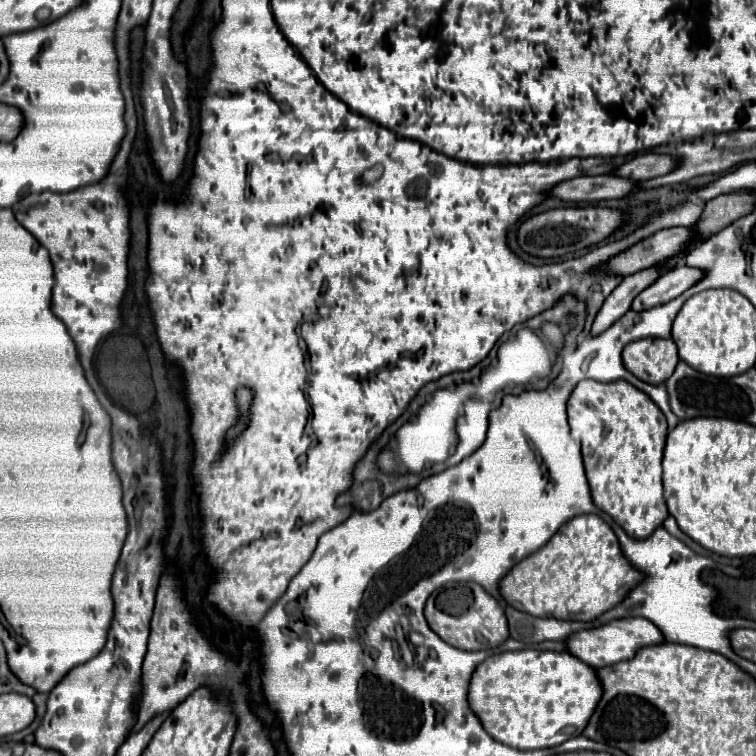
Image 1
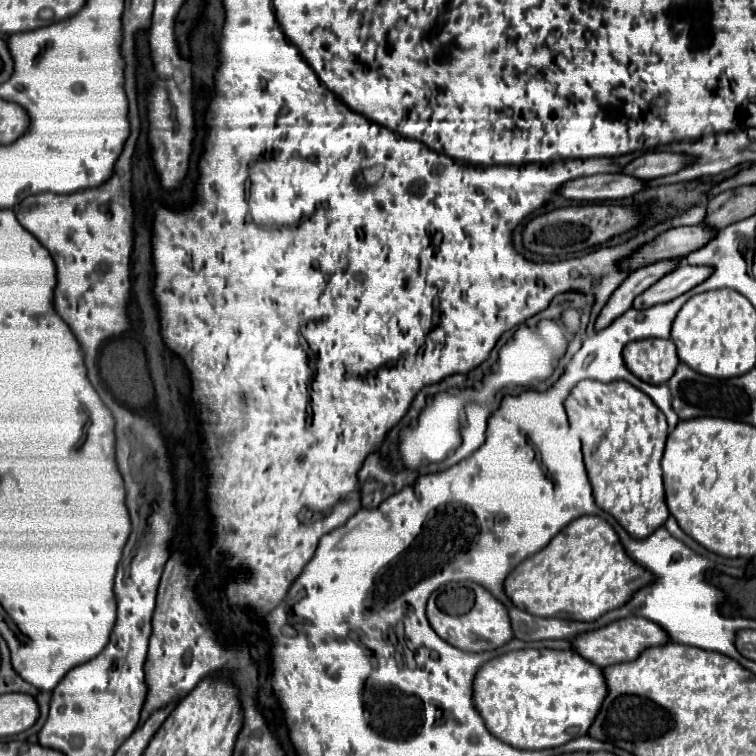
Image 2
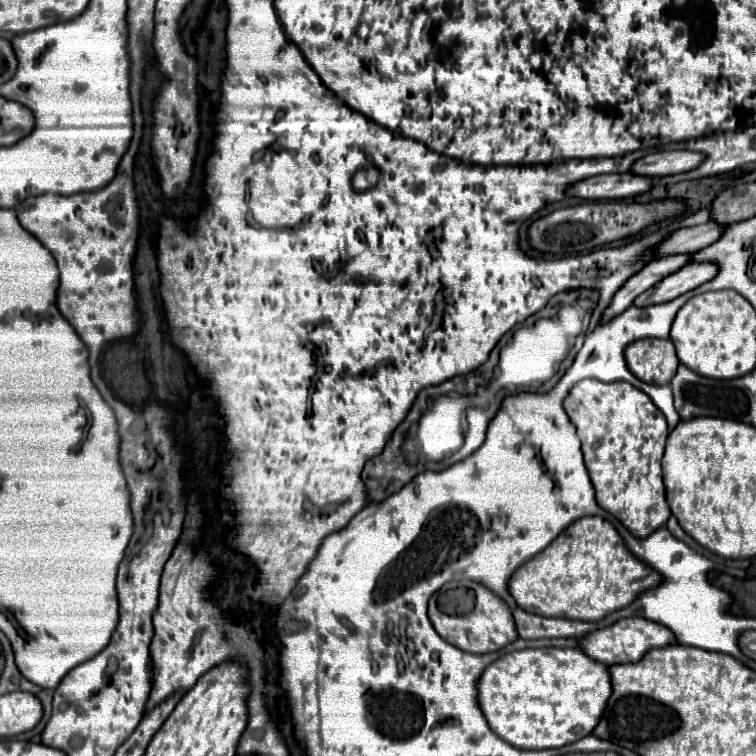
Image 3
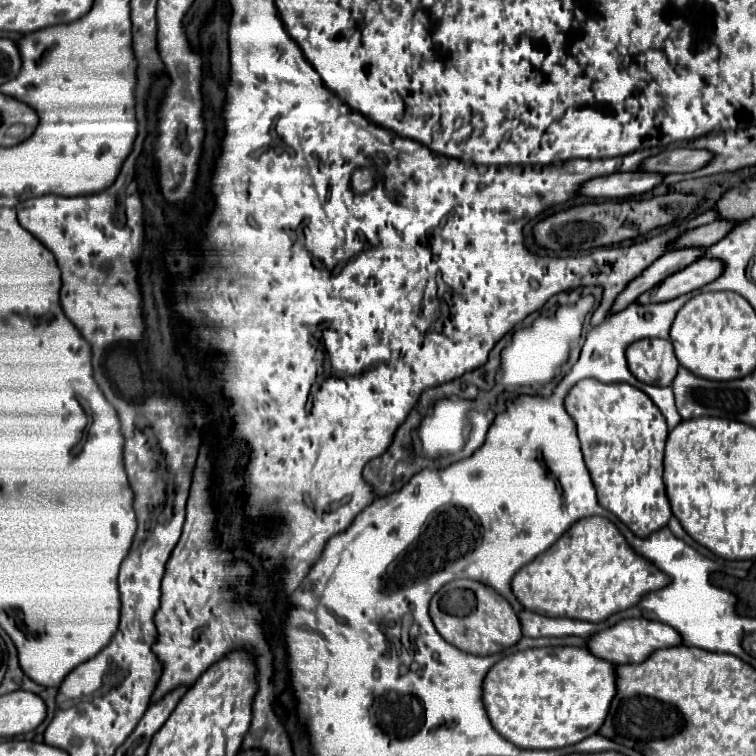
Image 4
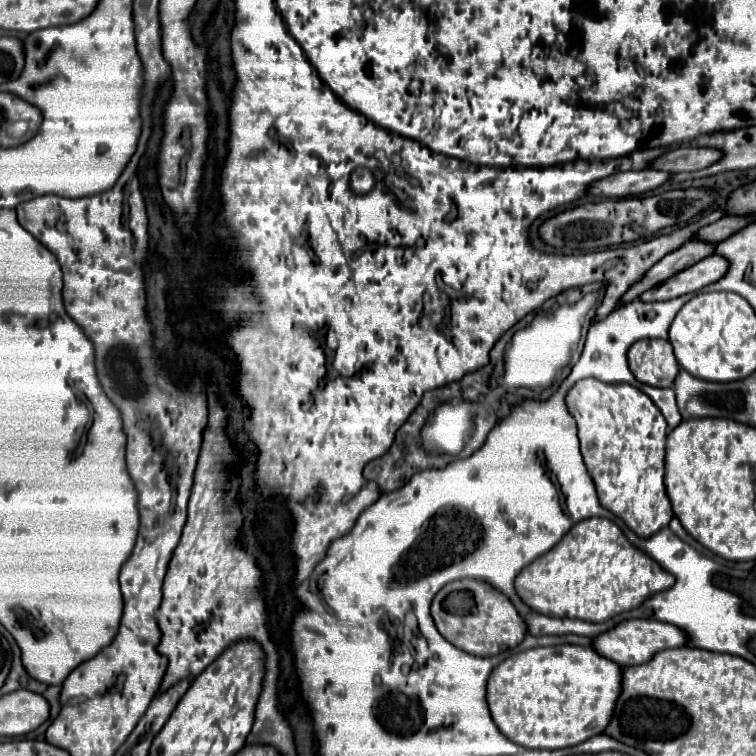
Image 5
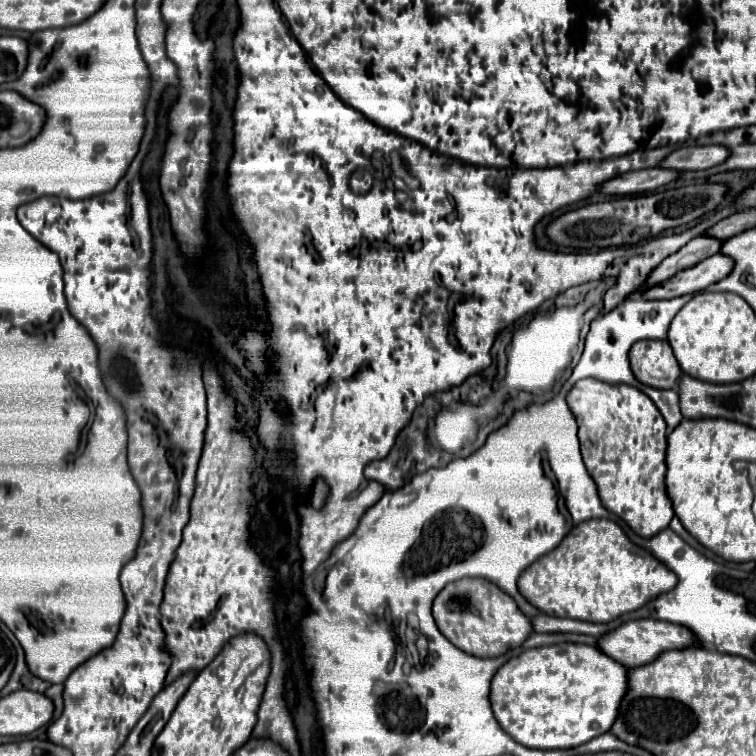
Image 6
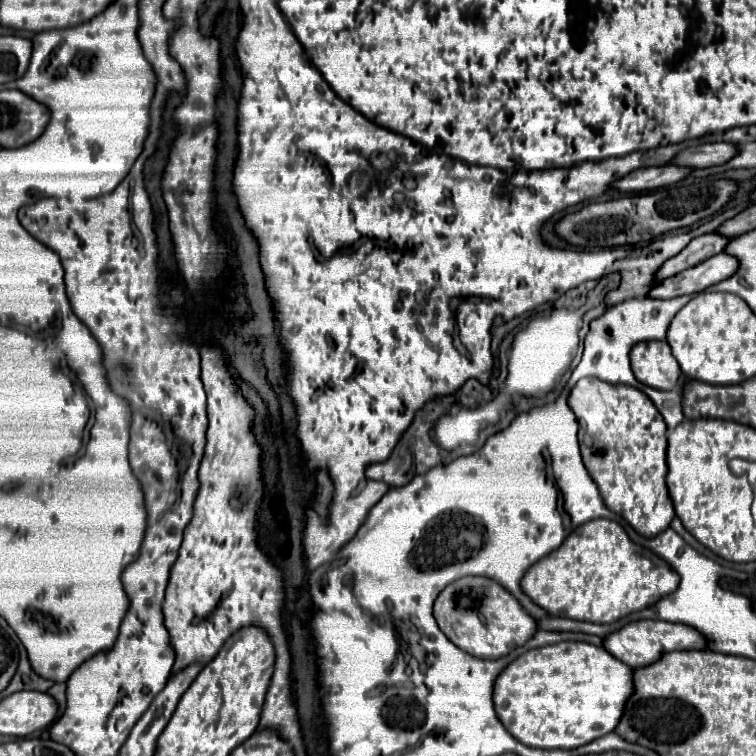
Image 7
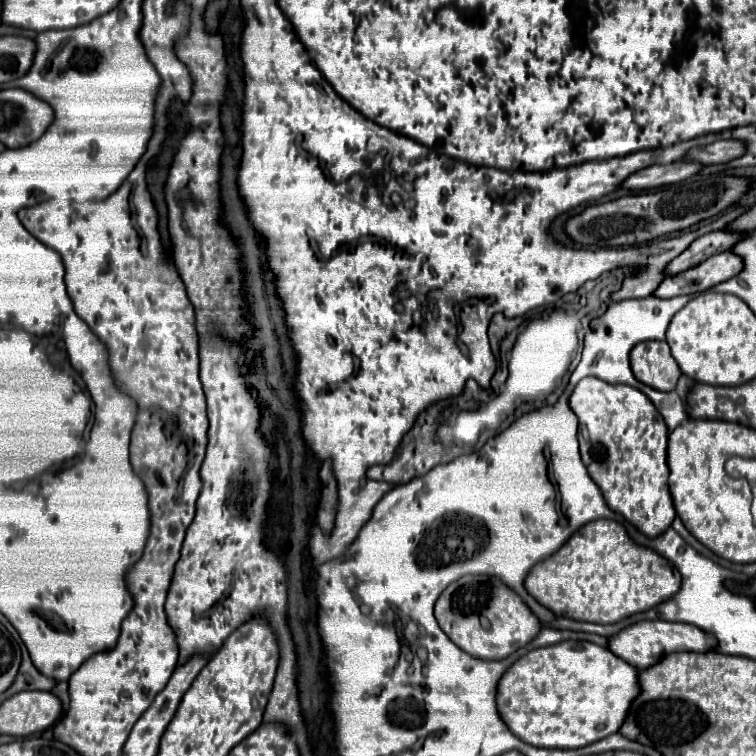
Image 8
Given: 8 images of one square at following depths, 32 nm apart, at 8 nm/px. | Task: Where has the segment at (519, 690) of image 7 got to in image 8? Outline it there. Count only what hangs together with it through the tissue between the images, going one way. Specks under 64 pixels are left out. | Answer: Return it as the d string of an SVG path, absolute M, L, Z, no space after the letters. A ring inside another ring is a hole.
M566 640L566 642L558 642L554 646L544 646L544 648L536 648L530 650L526 656L522 656L518 662L512 664L512 668L502 676L500 684L498 684L498 710L502 720L508 724L508 728L524 742L532 744L532 746L542 746L542 748L582 748L588 744L594 744L596 740L602 740L606 736L612 736L620 730L620 724L624 724L624 716L628 716L628 704L632 704L632 700L636 698L636 692L640 692L640 682L638 682L638 668L624 662L622 658L614 656L608 648L602 648L598 644L592 642L576 642L576 640Z

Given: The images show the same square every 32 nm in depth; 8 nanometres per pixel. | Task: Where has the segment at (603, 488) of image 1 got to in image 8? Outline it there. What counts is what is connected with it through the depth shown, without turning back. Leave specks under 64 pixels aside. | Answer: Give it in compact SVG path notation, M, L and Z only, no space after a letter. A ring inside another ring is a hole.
M584 378L570 396L570 408L578 416L578 440L582 462L598 484L610 510L620 512L648 538L666 532L676 518L668 488L668 428L654 404L632 386Z

